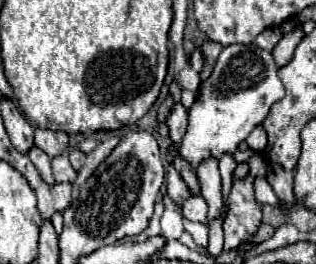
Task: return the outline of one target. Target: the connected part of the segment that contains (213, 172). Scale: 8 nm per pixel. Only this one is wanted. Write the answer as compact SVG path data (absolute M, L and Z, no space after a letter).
M207 159L197 169L197 177L201 183L201 195L209 203L209 219L215 219L221 215L223 199L221 199L221 175L217 167L217 159Z

